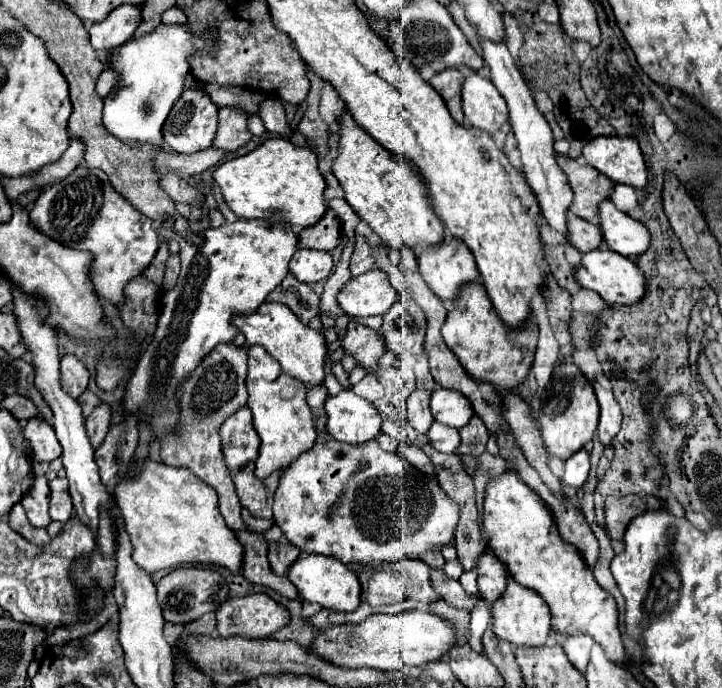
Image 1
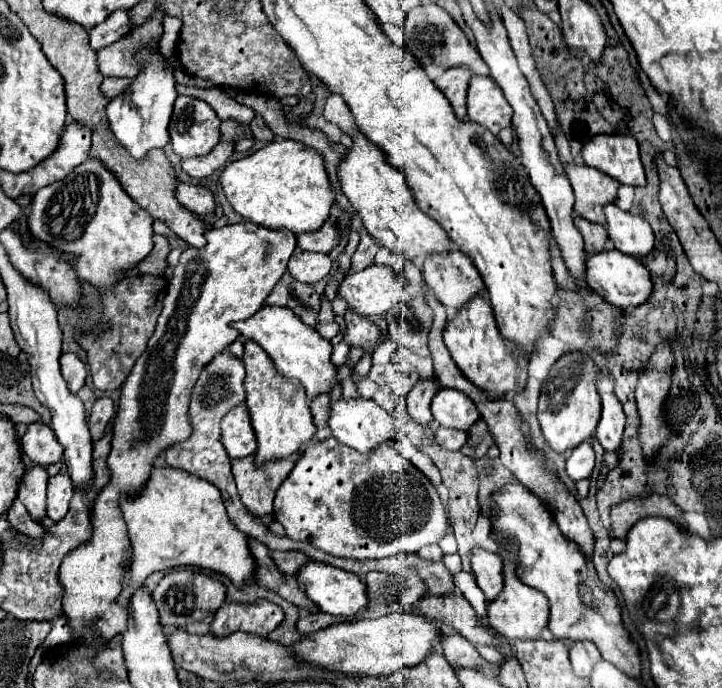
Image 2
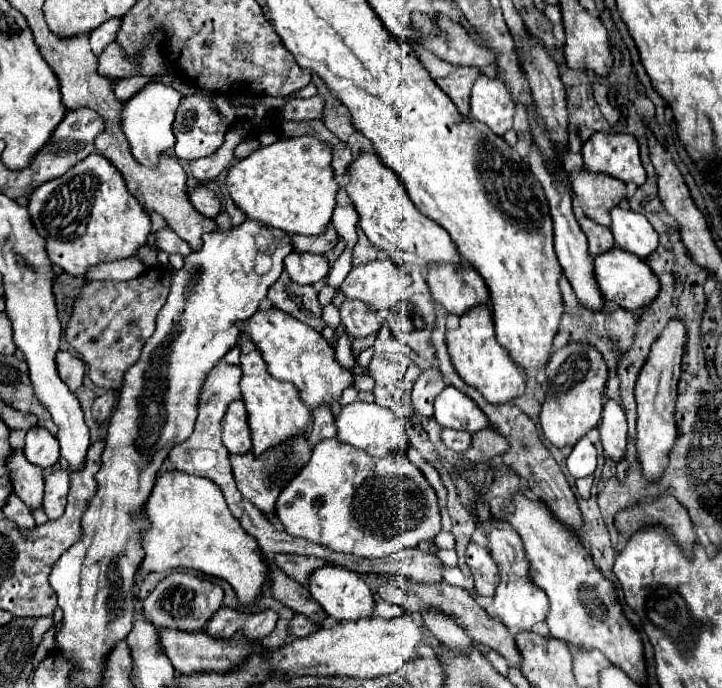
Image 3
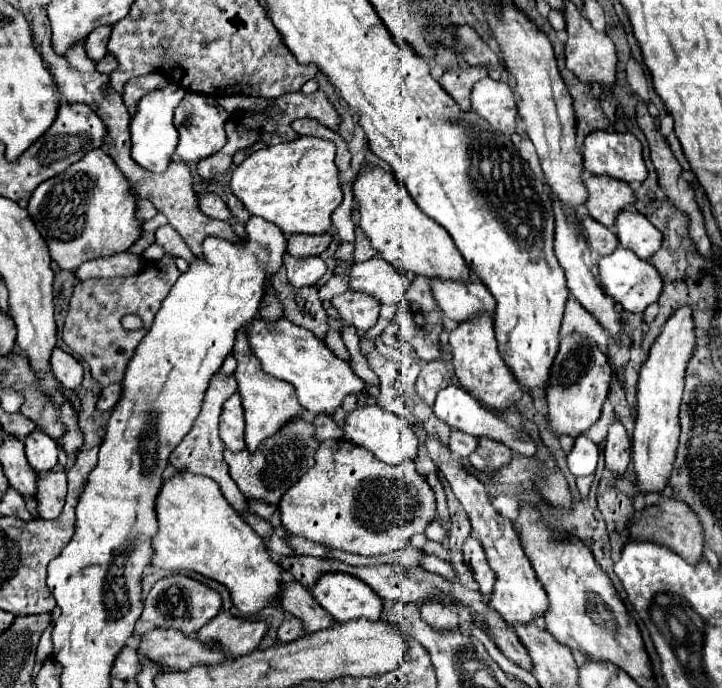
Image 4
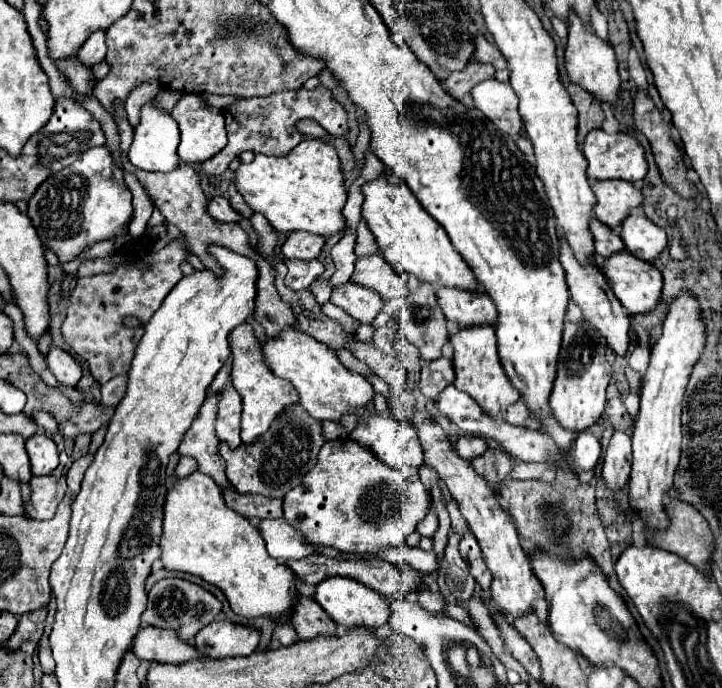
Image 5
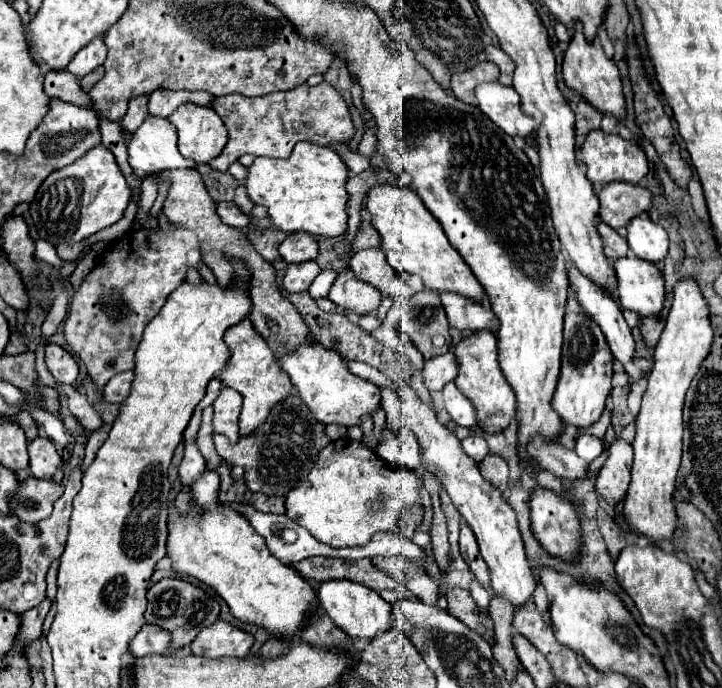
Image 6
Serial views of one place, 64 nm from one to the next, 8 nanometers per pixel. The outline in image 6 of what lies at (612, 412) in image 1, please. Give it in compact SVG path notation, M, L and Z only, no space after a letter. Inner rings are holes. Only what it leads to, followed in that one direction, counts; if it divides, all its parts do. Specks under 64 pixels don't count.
M616 438L608 448L608 460L598 472L596 492L606 498L606 502L616 504L624 498L630 484L632 468L632 446L624 438Z

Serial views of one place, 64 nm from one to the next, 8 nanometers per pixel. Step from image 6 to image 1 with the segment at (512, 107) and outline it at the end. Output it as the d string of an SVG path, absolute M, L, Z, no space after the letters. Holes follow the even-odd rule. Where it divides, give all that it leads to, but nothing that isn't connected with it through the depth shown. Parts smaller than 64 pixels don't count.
M472 72L462 82L462 110L468 124L484 132L496 132L504 122L508 122L508 108L496 86Z

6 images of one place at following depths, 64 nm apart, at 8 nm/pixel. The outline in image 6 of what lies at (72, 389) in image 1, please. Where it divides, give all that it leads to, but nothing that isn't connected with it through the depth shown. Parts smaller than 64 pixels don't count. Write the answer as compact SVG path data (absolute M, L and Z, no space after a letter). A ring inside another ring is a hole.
M48 342L48 346L46 346L46 366L48 366L50 374L58 382L64 382L64 384L74 384L78 378L78 372L80 372L72 354L52 342Z

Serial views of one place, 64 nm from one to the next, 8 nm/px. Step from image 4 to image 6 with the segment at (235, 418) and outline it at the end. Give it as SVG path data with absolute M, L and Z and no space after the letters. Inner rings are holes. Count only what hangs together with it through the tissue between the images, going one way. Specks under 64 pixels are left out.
M224 386L212 406L214 406L214 430L218 434L224 434L232 444L236 444L240 440L238 416L242 410L242 396L236 390Z

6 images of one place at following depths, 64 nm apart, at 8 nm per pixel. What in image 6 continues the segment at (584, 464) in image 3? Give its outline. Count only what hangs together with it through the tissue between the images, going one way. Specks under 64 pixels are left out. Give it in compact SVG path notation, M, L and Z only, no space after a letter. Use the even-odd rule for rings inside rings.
M580 434L578 440L576 440L576 448L574 450L582 460L586 460L590 464L592 460L596 460L604 452L604 446L602 446L600 438L596 438L592 434Z

